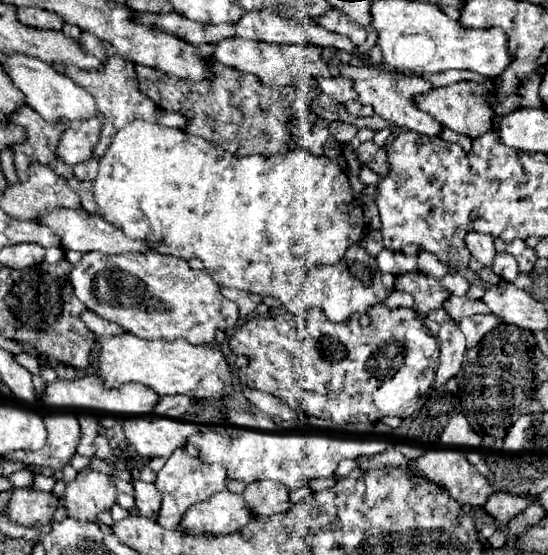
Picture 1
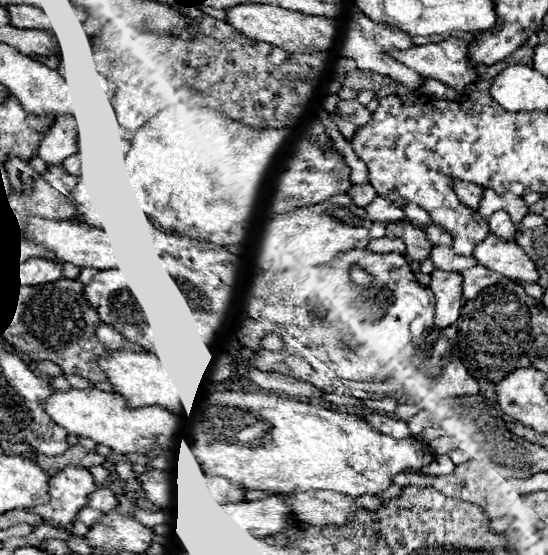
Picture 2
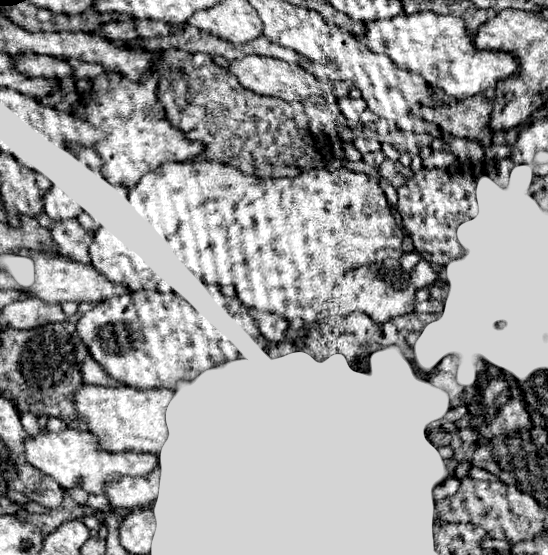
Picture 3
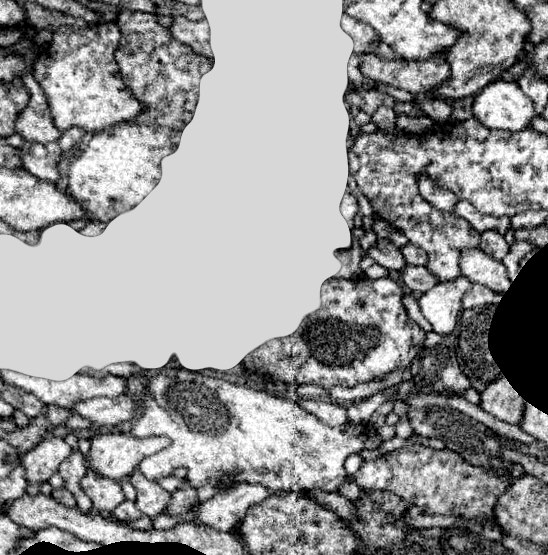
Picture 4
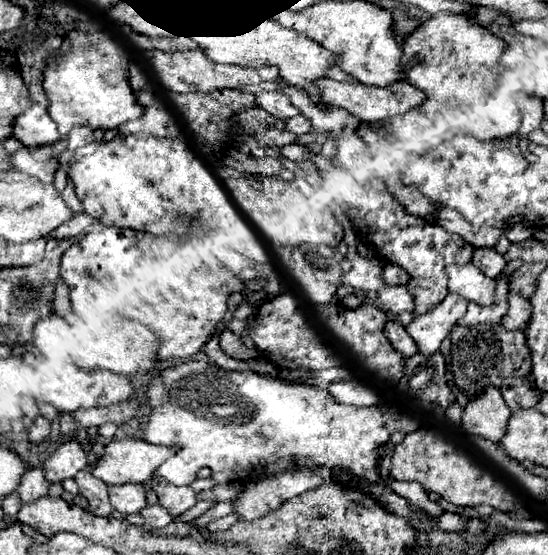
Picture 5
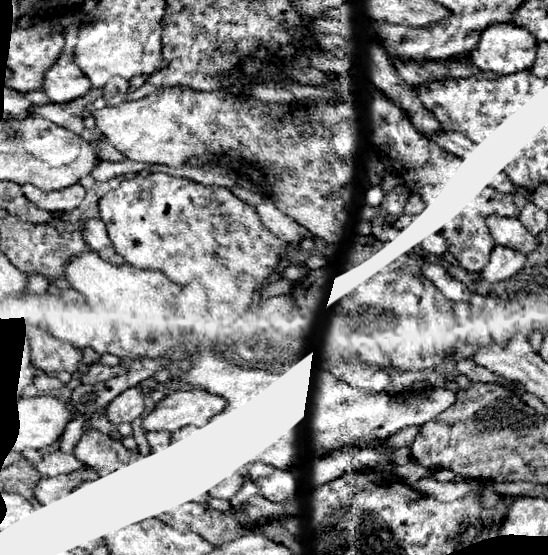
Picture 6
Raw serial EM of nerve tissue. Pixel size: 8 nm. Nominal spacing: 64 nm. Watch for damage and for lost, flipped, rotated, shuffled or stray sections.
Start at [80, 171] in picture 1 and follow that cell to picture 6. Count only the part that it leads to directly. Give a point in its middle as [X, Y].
[117, 85]

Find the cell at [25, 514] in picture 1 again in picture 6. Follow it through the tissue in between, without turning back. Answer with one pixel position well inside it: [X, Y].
[53, 493]

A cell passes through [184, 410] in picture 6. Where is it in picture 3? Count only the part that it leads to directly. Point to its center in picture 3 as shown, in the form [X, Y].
[143, 531]

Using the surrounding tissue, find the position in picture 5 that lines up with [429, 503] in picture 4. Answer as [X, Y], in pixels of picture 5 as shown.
[461, 488]

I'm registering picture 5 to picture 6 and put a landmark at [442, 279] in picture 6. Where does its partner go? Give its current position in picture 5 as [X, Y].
[393, 334]

